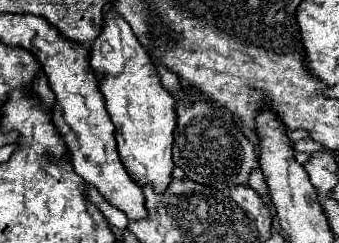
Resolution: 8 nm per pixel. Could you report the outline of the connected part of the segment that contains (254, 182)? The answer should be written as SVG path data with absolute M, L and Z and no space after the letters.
M260 169L252 171L249 177L248 185L262 197L264 204L268 206L268 187Z

